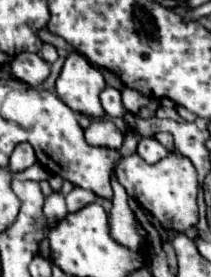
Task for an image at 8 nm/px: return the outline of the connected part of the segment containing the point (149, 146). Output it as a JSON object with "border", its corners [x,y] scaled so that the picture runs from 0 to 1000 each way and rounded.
{"border":[[[673,502],[664,531],[654,531],[654,560],[692,588],[749,588],[758,574],[777,574],[796,560],[796,538],[777,523],[758,523],[739,502]]]}

